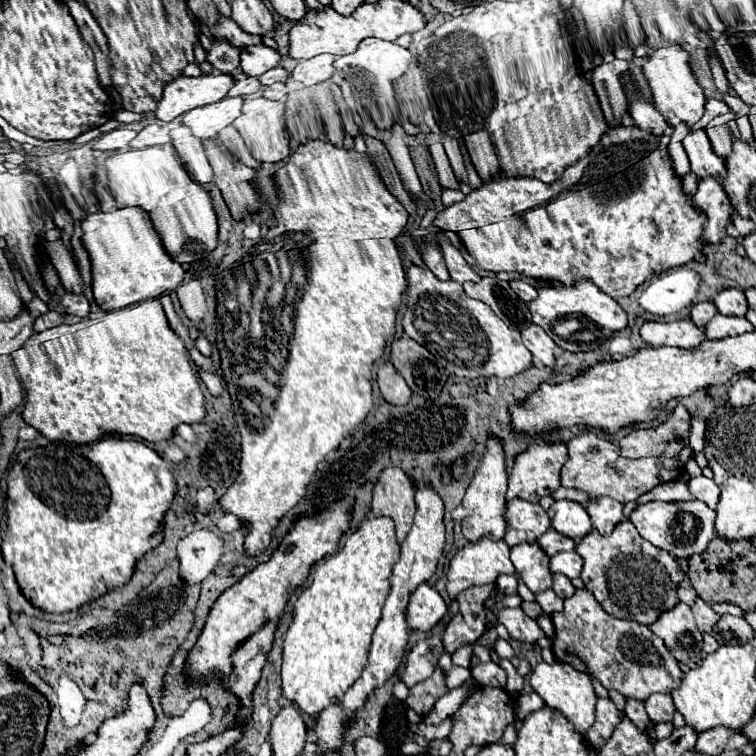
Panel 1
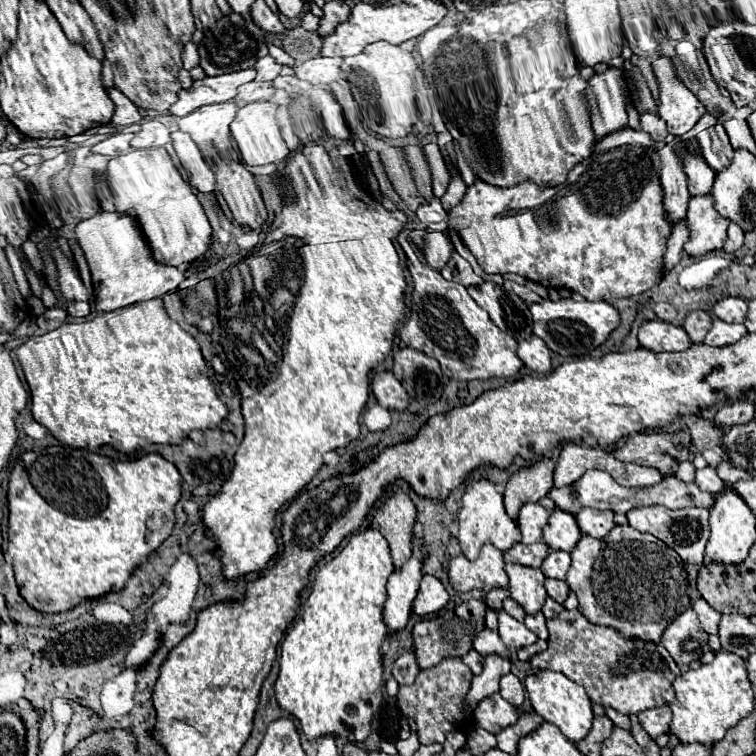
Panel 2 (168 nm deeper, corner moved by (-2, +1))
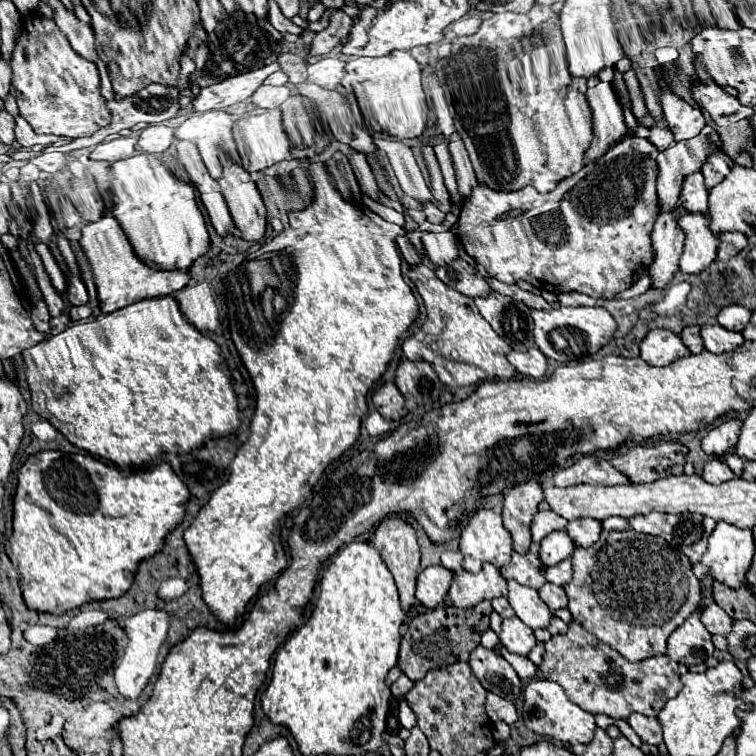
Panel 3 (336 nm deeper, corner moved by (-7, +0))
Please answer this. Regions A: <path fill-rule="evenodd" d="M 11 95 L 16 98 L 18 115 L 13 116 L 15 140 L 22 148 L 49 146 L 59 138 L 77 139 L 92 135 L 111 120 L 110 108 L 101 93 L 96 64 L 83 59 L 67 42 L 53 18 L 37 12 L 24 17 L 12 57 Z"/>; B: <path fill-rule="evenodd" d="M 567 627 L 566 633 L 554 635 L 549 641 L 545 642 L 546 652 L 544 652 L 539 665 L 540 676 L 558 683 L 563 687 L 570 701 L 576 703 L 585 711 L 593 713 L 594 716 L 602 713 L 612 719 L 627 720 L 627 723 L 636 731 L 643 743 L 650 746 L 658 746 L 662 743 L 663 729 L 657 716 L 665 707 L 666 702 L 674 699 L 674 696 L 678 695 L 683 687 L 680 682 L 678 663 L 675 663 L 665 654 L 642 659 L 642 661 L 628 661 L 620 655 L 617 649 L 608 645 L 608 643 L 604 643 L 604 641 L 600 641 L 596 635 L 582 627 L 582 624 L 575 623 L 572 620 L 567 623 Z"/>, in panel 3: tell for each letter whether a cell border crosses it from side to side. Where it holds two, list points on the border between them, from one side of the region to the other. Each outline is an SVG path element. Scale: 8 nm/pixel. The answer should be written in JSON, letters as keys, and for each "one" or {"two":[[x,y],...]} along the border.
{"A":{"two":[[18,114],[36,132],[56,134],[59,137]]},"B":{"two":[[656,716],[634,711],[627,719]]}}

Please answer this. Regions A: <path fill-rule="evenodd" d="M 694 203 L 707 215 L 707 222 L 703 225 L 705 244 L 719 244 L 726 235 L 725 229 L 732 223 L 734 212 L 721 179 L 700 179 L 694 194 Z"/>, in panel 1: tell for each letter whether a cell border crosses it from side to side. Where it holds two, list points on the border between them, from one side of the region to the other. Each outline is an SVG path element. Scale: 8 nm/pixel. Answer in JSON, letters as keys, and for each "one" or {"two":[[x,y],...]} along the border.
{"A":"one"}

